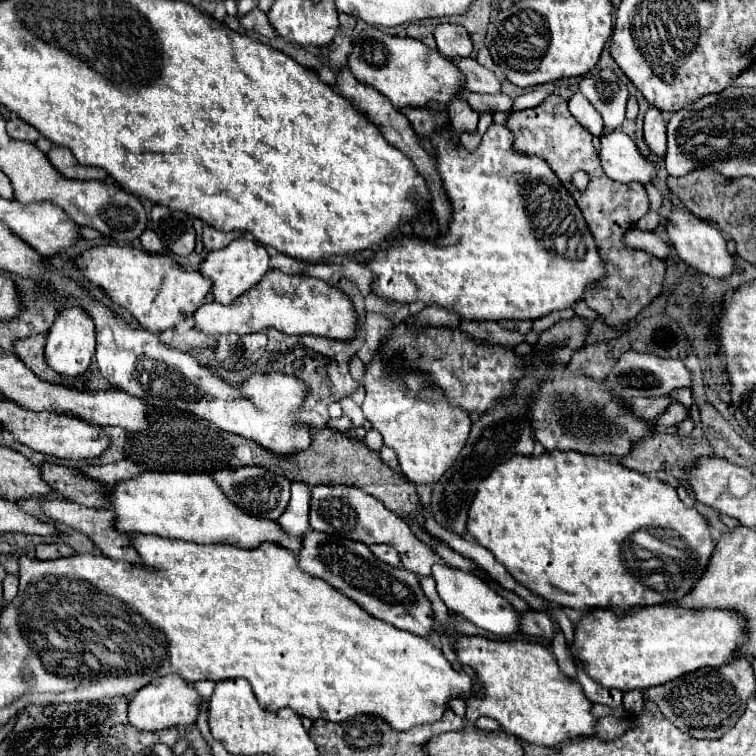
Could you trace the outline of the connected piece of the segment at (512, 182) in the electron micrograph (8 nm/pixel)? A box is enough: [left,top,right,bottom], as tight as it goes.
[364,124,604,322]

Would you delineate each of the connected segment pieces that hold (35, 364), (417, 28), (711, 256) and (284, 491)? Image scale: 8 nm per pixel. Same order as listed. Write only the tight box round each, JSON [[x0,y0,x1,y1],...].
[[14,334,76,386],[408,24,436,48],[666,208,734,278],[212,466,290,520]]

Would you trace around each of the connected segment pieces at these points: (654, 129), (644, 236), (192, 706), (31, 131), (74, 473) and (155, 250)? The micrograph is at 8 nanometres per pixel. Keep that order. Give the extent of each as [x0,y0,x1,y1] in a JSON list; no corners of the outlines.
[[644,108,666,158],[622,228,670,258],[128,676,202,732],[8,118,40,142],[40,464,106,508],[140,230,162,254]]

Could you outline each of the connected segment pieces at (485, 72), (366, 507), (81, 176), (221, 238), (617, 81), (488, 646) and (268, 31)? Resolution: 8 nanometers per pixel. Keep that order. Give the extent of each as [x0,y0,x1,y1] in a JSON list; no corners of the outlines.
[[452,58,500,94],[310,484,442,576],[46,146,108,180],[202,226,244,250],[578,70,626,130],[454,636,596,746],[240,8,278,38]]

